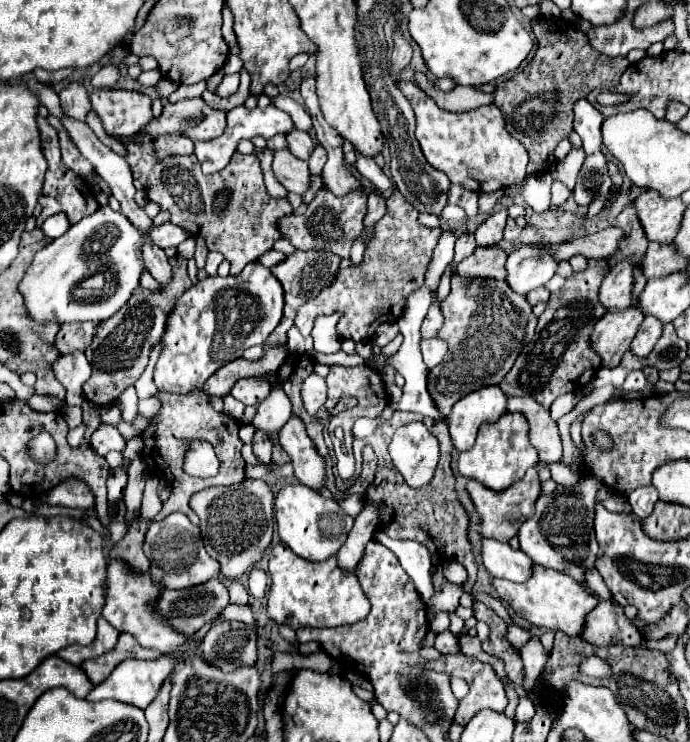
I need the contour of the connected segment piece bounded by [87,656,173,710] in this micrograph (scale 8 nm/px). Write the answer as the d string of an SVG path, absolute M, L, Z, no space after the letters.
M161 656L161 658L157 658L157 660L151 660L151 662L147 662L147 660L137 660L137 658L123 660L123 664L119 664L117 670L111 672L111 676L109 676L105 682L97 684L97 686L91 690L91 694L87 696L87 700L99 702L99 700L111 698L111 700L125 702L125 704L131 704L131 706L137 706L137 708L145 710L145 708L155 700L157 692L161 690L161 682L165 682L165 678L169 676L171 668L173 668L173 662L171 662L169 658L165 658L165 656Z

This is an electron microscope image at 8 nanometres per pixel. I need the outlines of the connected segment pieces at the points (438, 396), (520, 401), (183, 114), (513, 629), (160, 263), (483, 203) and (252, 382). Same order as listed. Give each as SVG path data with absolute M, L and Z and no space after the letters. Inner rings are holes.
M451 280L451 294L441 302L441 312L445 316L445 324L439 330L439 338L447 340L449 350L445 354L445 360L429 372L427 386L441 414L447 418L453 404L461 396L483 386L499 384L507 376L523 346L533 338L537 328L537 316L533 314L531 304L525 300L525 296L513 292L509 284L505 284L505 280L473 280L473 284L461 284L461 280Z
M511 396L507 410L521 412L529 420L529 428L531 428L529 438L531 444L539 450L539 460L557 462L561 452L561 436L559 436L557 422L549 416L549 410L541 408L541 404L537 404L535 400L529 400L529 396L525 398Z
M203 98L181 100L175 104L165 104L163 114L143 130L151 136L179 132L191 140L213 140L225 130L227 112L217 112L209 108Z
M509 626L507 640L509 640L517 650L519 650L529 638L531 638L531 632L529 632L529 630L523 630L521 626Z
M143 244L141 252L145 256L145 266L153 274L153 278L159 284L167 284L171 280L171 266L165 252L161 248L155 248L155 244Z
M501 190L493 192L493 194L479 194L479 212L485 212L485 214L491 214L497 200L503 196Z
M251 376L251 378L241 378L233 386L231 396L235 396L245 406L257 406L259 402L263 402L267 398L267 392L269 392L267 380L257 378L257 376Z

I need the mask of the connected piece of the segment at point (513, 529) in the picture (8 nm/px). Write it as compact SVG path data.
M529 468L527 474L521 480L517 480L513 486L509 486L505 492L493 492L491 488L485 488L483 484L477 484L475 480L467 482L467 490L469 490L471 500L473 500L479 516L481 516L481 534L485 538L495 538L495 540L501 540L501 542L509 542L517 534L523 520L527 520L533 514L535 500L539 498L539 492L541 492L541 482L537 478L537 470Z

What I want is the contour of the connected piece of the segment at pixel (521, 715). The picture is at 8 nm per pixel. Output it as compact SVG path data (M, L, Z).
M519 698L519 706L517 706L517 714L515 714L515 720L521 722L521 724L527 724L535 714L535 706L529 698Z

